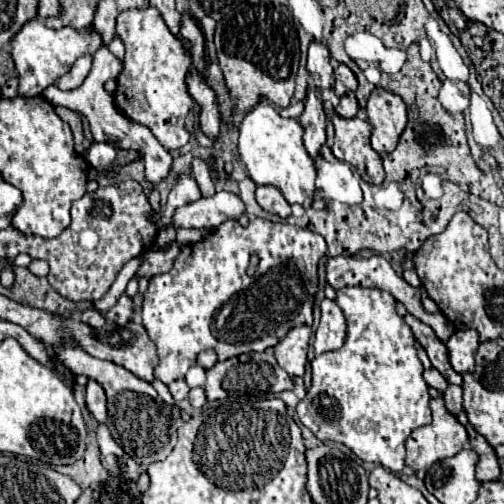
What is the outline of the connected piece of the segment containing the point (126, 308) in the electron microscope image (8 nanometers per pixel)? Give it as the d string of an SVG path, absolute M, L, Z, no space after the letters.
M123 295L117 301L117 305L107 311L107 321L117 323L117 325L125 325L131 319L131 315L133 315L133 303L131 303L131 299L127 295Z

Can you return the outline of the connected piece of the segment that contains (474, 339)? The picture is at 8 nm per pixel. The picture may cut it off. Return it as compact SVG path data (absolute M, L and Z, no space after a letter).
M475 329L455 331L447 341L451 367L457 373L471 373L475 369L473 357L475 357L477 347L479 347L479 335L475 333Z

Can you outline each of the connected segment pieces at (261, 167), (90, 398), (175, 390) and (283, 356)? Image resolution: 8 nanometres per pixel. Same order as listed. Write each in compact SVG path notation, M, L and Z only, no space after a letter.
M261 99L239 125L239 155L247 167L249 177L257 185L273 185L283 197L293 203L305 203L313 199L315 191L315 165L303 145L303 129L297 119L283 119L277 109Z
M89 381L87 383L87 391L85 391L85 397L87 397L87 409L91 411L91 415L97 419L97 421L107 421L107 397L105 397L105 391L103 387L97 383L97 381Z
M179 379L179 381L173 381L173 383L169 385L169 391L171 391L171 395L173 395L175 401L181 401L181 399L187 397L189 385L187 385L183 379Z
M301 325L291 329L287 337L279 341L279 345L275 345L275 359L291 377L295 375L303 377L305 373L309 337L311 337L311 327Z

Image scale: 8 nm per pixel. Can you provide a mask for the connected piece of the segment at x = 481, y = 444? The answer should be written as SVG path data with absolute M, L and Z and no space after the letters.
M459 415L459 421L467 427L467 433L469 433L469 443L471 447L477 451L479 455L479 463L477 463L477 479L483 483L483 481L497 481L499 475L501 475L501 469L499 469L499 459L495 455L495 449L487 443L485 437L479 437L479 433L475 433L473 425L467 421L465 415Z

